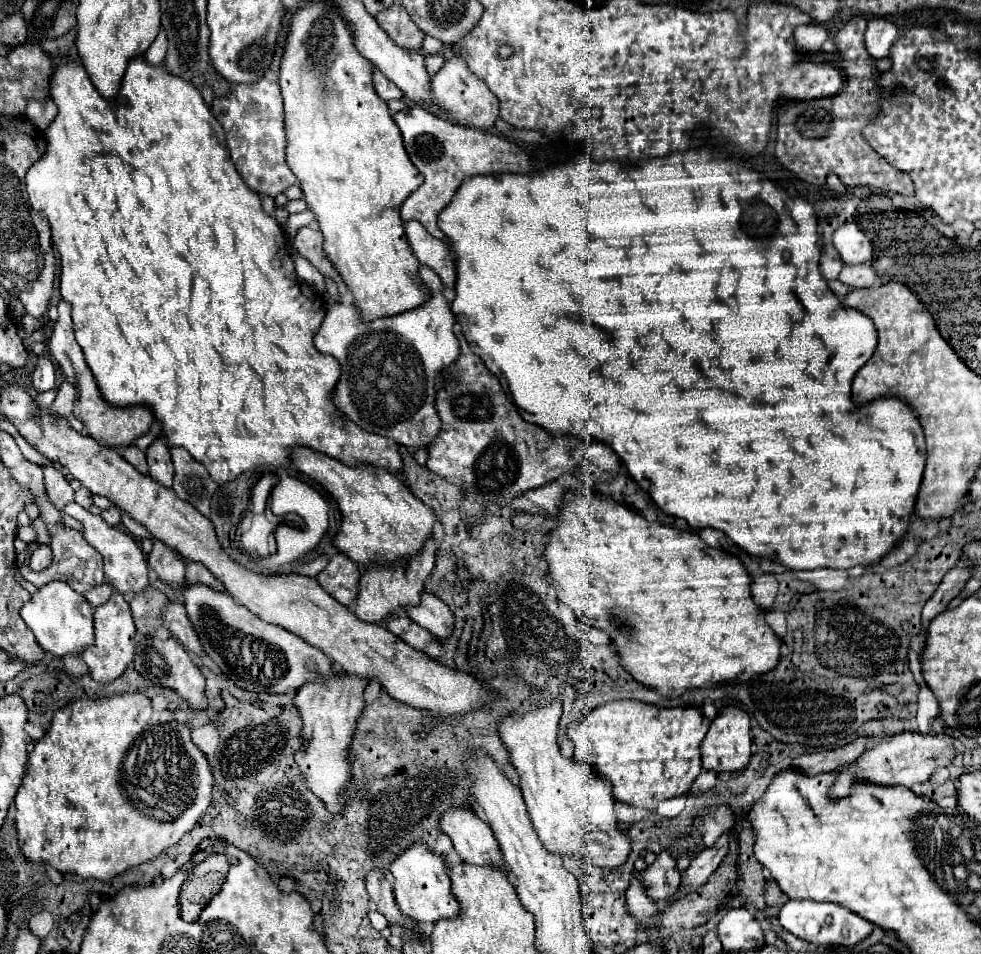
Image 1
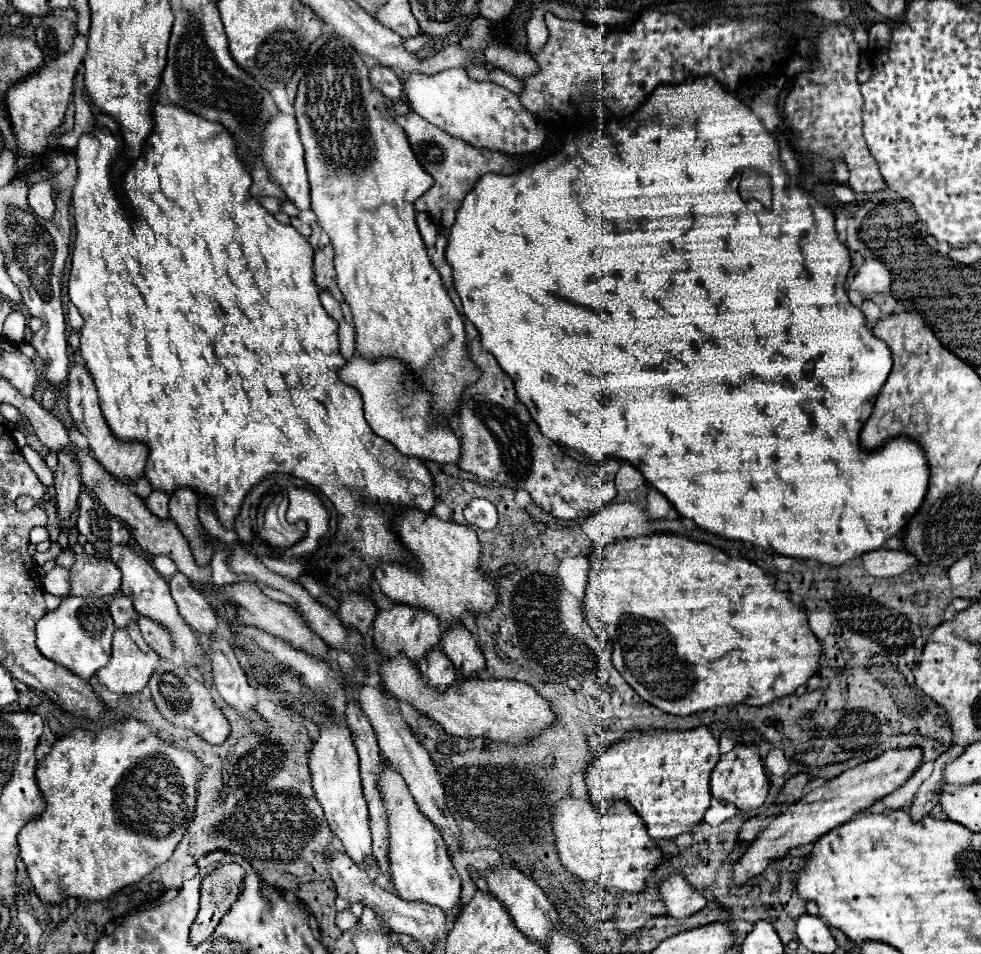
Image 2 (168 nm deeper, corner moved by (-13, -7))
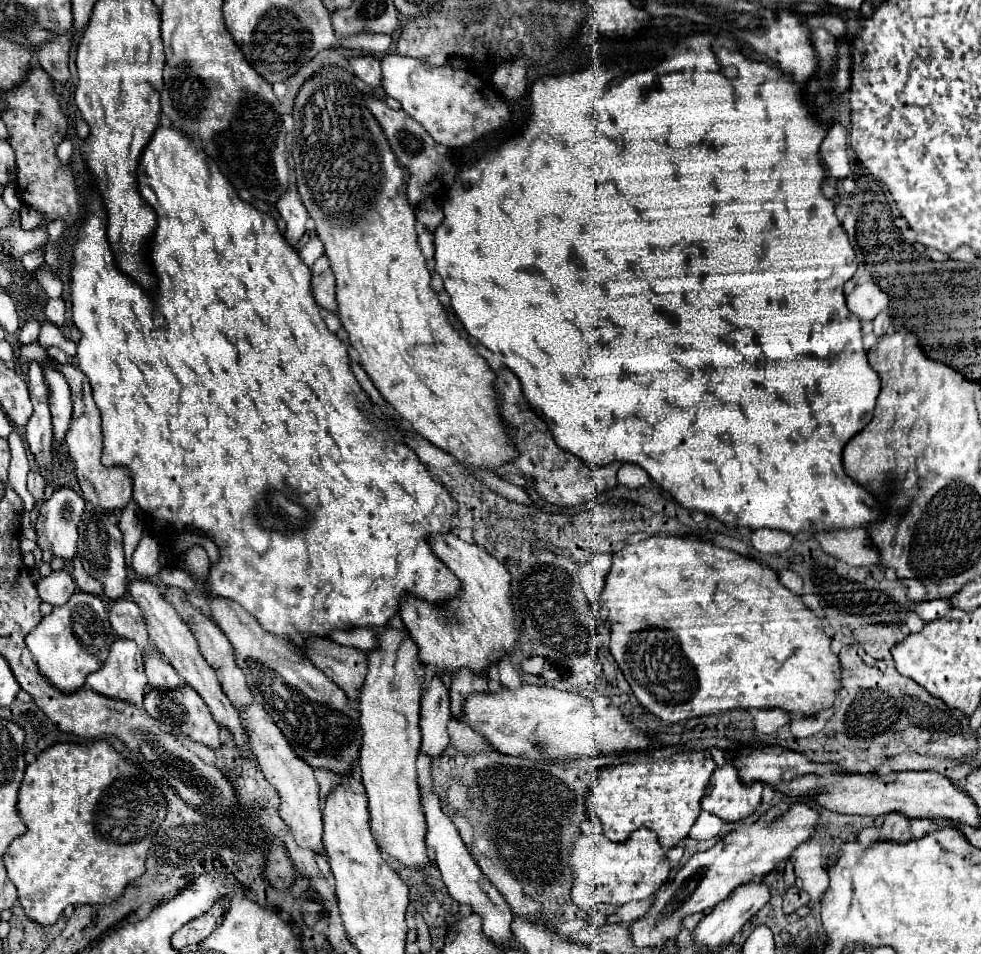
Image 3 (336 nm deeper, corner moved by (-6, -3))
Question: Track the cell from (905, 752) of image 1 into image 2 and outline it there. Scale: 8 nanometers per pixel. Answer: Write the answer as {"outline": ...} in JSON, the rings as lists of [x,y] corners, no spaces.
{"outline":[[[920,747],[890,749],[866,763],[860,763],[860,765],[844,771],[842,775],[838,775],[834,779],[824,781],[820,787],[816,787],[808,795],[804,795],[800,799],[800,803],[784,809],[774,821],[768,823],[768,827],[764,827],[758,833],[758,837],[750,843],[746,853],[738,859],[732,881],[736,885],[746,883],[750,877],[760,875],[772,859],[786,855],[792,847],[814,843],[816,839],[820,839],[820,835],[824,835],[830,829],[848,821],[854,813],[864,811],[878,801],[884,801],[888,795],[902,789],[908,783],[908,779],[912,779],[912,775],[920,769],[920,765],[922,765]]]}

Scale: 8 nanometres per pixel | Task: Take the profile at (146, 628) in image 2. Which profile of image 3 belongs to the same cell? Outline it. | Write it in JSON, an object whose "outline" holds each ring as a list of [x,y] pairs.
{"outline":[[[155,647],[147,649],[149,653],[145,655],[145,673],[147,673],[147,691],[173,691],[179,687],[185,687],[185,679],[181,679],[181,675],[177,675],[177,671],[169,665],[163,663],[159,653],[155,653]]]}

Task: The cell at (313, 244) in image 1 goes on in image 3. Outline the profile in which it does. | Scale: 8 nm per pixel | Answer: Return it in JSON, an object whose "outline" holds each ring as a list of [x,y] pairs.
{"outline":[[[321,255],[321,257],[315,261],[311,273],[313,273],[311,285],[313,285],[315,301],[319,303],[319,307],[337,313],[337,301],[335,301],[335,275],[333,275],[333,271],[331,271],[329,261],[327,261],[325,255]]]}

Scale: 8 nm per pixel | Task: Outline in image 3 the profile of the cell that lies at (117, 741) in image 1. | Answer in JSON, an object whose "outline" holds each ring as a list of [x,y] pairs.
{"outline":[[[107,741],[89,745],[57,743],[45,749],[33,765],[27,765],[19,787],[17,811],[27,825],[27,833],[17,837],[3,863],[9,879],[17,887],[19,903],[25,915],[39,925],[57,923],[69,905],[103,905],[121,897],[127,883],[141,877],[145,857],[161,821],[167,801],[153,777],[141,777],[143,767],[123,759]]]}

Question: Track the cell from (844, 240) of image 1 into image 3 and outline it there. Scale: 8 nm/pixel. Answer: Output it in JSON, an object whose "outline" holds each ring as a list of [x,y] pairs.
{"outline":[[[867,281],[851,295],[847,295],[847,307],[853,315],[857,315],[861,321],[873,321],[881,311],[885,311],[889,305],[889,297],[877,287],[875,281]]]}

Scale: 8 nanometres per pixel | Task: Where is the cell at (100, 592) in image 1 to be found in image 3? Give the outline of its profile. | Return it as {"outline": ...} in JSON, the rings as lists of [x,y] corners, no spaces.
{"outline":[[[117,599],[109,611],[109,621],[117,637],[135,641],[141,653],[145,653],[145,649],[149,647],[149,635],[145,629],[145,617],[141,609],[137,609],[137,603]]]}

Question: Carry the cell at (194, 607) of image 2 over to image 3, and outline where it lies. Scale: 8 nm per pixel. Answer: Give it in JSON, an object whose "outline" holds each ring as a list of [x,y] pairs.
{"outline":[[[169,587],[167,593],[165,593],[165,599],[175,607],[175,611],[179,613],[179,617],[189,625],[189,629],[193,631],[195,639],[197,639],[197,645],[199,645],[199,651],[201,655],[205,657],[205,661],[215,669],[217,677],[219,677],[219,683],[225,691],[225,695],[229,697],[229,701],[233,703],[233,707],[237,707],[239,711],[243,711],[247,705],[251,705],[255,699],[253,699],[253,693],[249,691],[249,685],[245,683],[245,675],[243,671],[237,667],[235,663],[235,651],[229,643],[229,639],[225,637],[225,633],[217,627],[217,623],[213,619],[209,619],[207,615],[203,615],[199,609],[195,609],[189,599],[187,599],[187,593],[183,589],[177,589],[177,587]]]}

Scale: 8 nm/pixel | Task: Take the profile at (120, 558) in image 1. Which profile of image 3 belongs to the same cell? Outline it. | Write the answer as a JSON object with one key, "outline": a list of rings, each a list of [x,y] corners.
{"outline":[[[135,579],[129,583],[129,593],[133,597],[133,601],[141,607],[143,615],[145,615],[145,623],[147,623],[147,633],[149,633],[149,639],[155,647],[159,647],[165,655],[165,659],[175,667],[175,671],[201,695],[201,699],[207,703],[207,707],[211,709],[213,713],[213,719],[217,721],[219,727],[225,727],[231,735],[233,735],[233,741],[235,745],[239,747],[239,751],[243,755],[249,753],[249,737],[247,737],[247,731],[245,731],[245,725],[241,723],[241,715],[239,711],[231,705],[231,701],[227,699],[227,695],[221,691],[221,683],[217,683],[217,675],[213,671],[213,667],[209,667],[209,663],[205,663],[203,655],[199,653],[197,649],[197,641],[193,637],[193,633],[189,631],[189,627],[181,621],[181,617],[177,617],[177,611],[173,611],[173,605],[169,605],[155,583],[151,581],[141,581],[141,579]]]}

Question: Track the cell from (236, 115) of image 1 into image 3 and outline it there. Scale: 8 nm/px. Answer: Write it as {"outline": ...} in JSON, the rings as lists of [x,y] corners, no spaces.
{"outline":[[[289,187],[289,191],[279,199],[277,209],[279,209],[283,221],[287,223],[285,233],[283,233],[283,239],[285,239],[291,247],[295,247],[297,241],[303,237],[303,233],[305,233],[305,223],[307,223],[307,219],[309,219],[307,209],[303,207],[303,203],[301,203],[295,187]]]}

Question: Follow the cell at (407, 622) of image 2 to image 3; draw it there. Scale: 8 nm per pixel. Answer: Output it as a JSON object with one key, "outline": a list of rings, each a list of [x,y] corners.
{"outline":[[[389,629],[379,633],[379,649],[367,653],[369,673],[361,689],[361,773],[369,797],[371,829],[379,847],[405,867],[417,869],[429,863],[425,847],[425,815],[421,815],[415,761],[421,747],[419,701],[423,665],[417,659],[417,645],[407,631]]]}

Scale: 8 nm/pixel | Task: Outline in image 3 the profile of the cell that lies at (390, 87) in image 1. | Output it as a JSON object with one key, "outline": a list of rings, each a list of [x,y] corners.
{"outline":[[[355,55],[349,57],[349,65],[353,69],[353,73],[365,81],[371,87],[379,87],[381,85],[381,65],[379,59],[373,55]]]}

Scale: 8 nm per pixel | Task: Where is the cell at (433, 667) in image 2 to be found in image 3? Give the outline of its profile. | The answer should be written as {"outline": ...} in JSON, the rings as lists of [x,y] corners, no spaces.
{"outline":[[[433,677],[427,693],[421,699],[421,753],[431,761],[439,759],[449,745],[447,723],[451,721],[449,711],[449,689],[439,677]]]}

